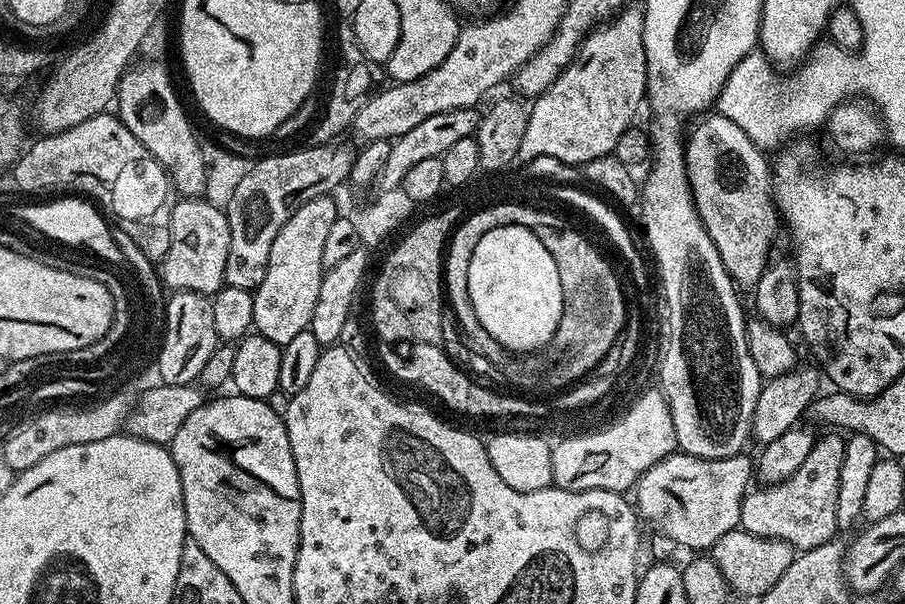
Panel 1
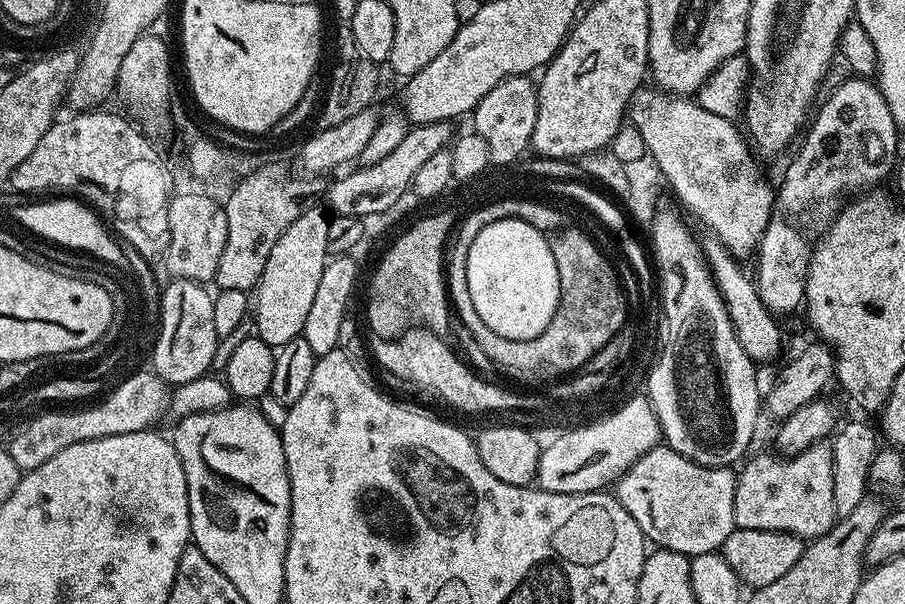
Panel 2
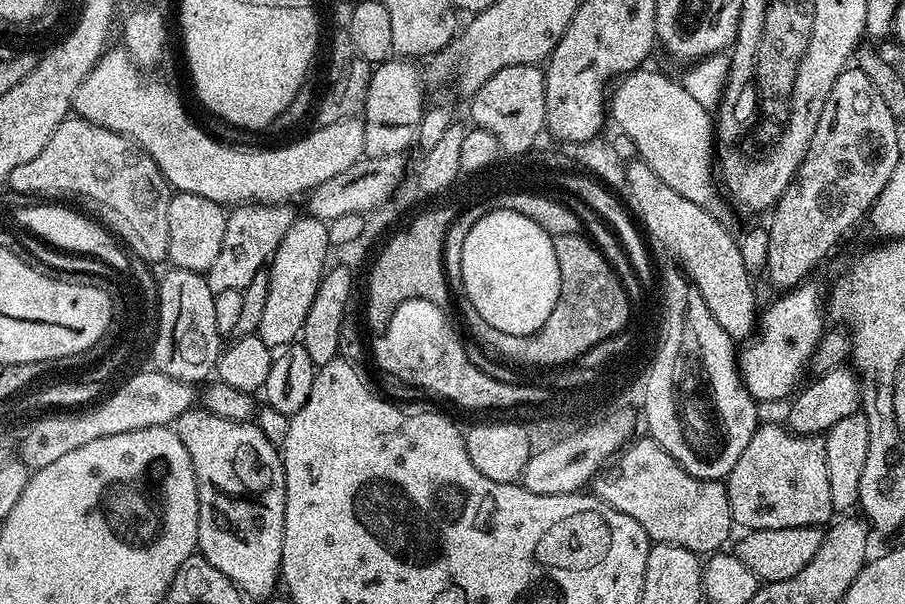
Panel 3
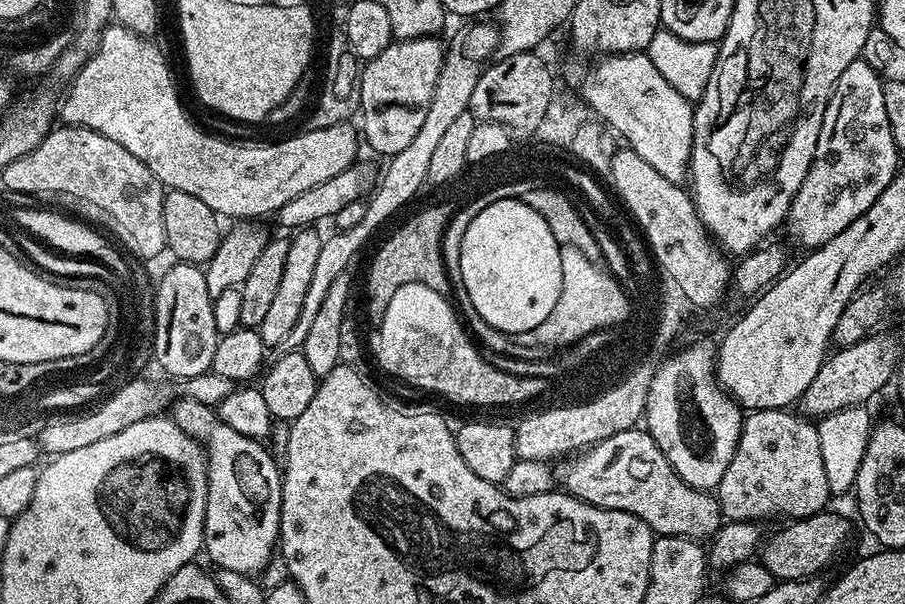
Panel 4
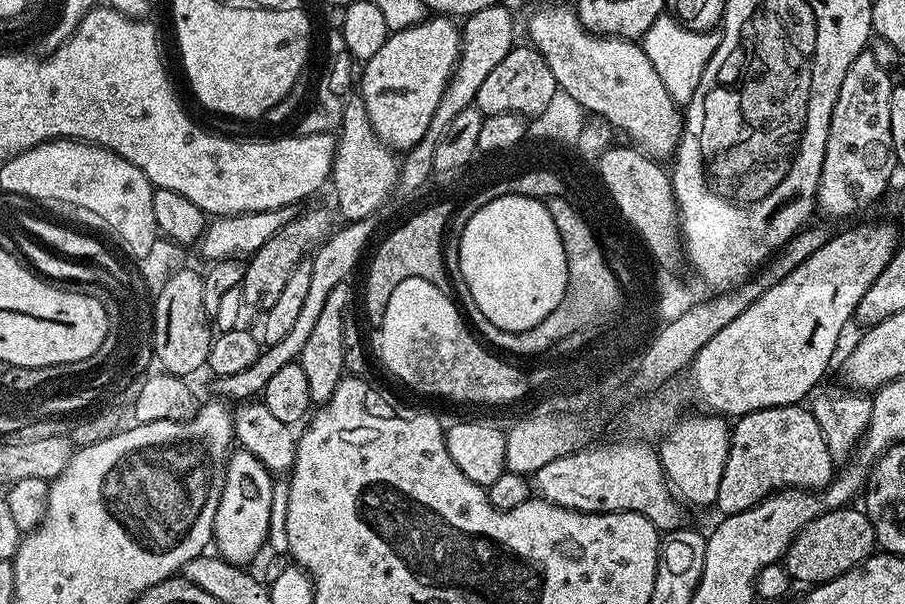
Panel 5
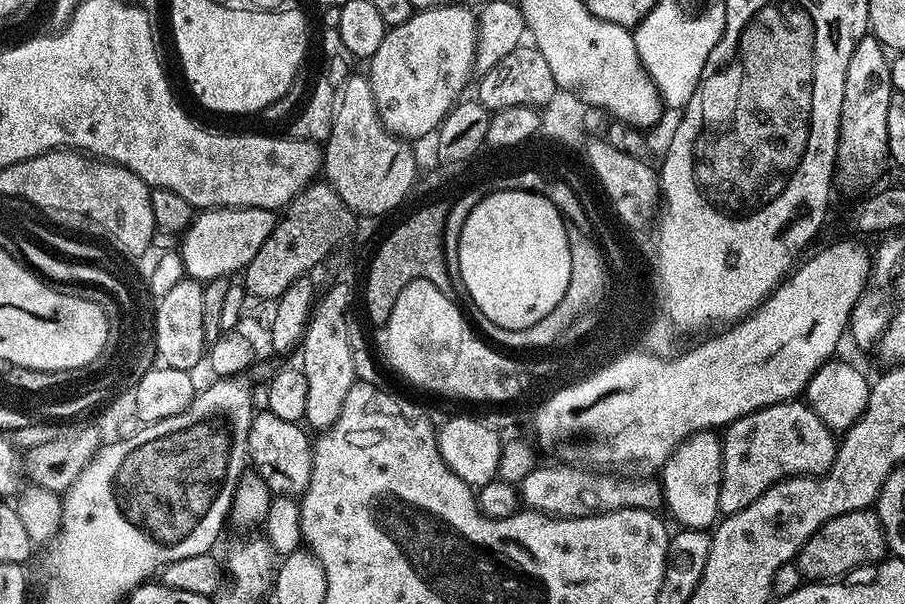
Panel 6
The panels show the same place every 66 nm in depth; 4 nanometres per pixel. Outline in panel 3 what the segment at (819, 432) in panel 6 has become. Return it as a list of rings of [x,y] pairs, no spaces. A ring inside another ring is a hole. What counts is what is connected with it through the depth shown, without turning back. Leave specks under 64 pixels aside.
[[[761,423],[726,477],[733,525],[744,530],[819,528],[833,519],[824,436],[797,436],[787,427]]]

